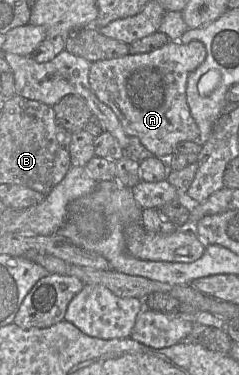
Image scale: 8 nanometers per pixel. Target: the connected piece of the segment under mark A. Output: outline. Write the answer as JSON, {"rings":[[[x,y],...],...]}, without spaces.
{"rings":[[[193,40],[187,44],[169,41],[161,48],[148,53],[127,54],[119,58],[92,62],[89,82],[95,95],[114,111],[129,136],[139,138],[154,156],[167,159],[173,155],[180,142],[200,140],[199,127],[187,103],[187,82],[189,75],[203,63],[206,55],[205,45],[200,41]]]}

